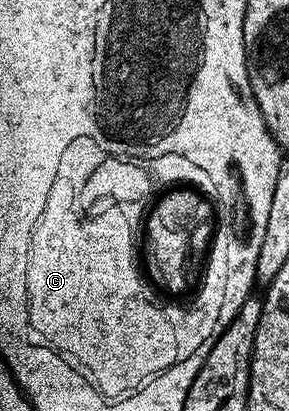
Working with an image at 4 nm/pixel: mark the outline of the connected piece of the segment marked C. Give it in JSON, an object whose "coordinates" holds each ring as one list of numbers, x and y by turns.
{"coordinates":[[62,165,57,181,53,181,53,190,49,190,49,202,45,202,45,210,37,222,31,235,29,250,29,266,27,267,27,309,31,319,31,327,36,337,42,333,64,348,81,363,89,367,95,375,95,383,108,395,118,395,135,387,150,375,158,372,173,361,175,354,175,338,167,324,167,308,165,298,151,296,151,290,143,281,139,281,138,273,133,268,131,244,129,244,129,226,121,214,121,210,105,210,99,212,101,206,109,206,107,200,85,200,87,186,79,186,81,182,71,180,69,170]]}

